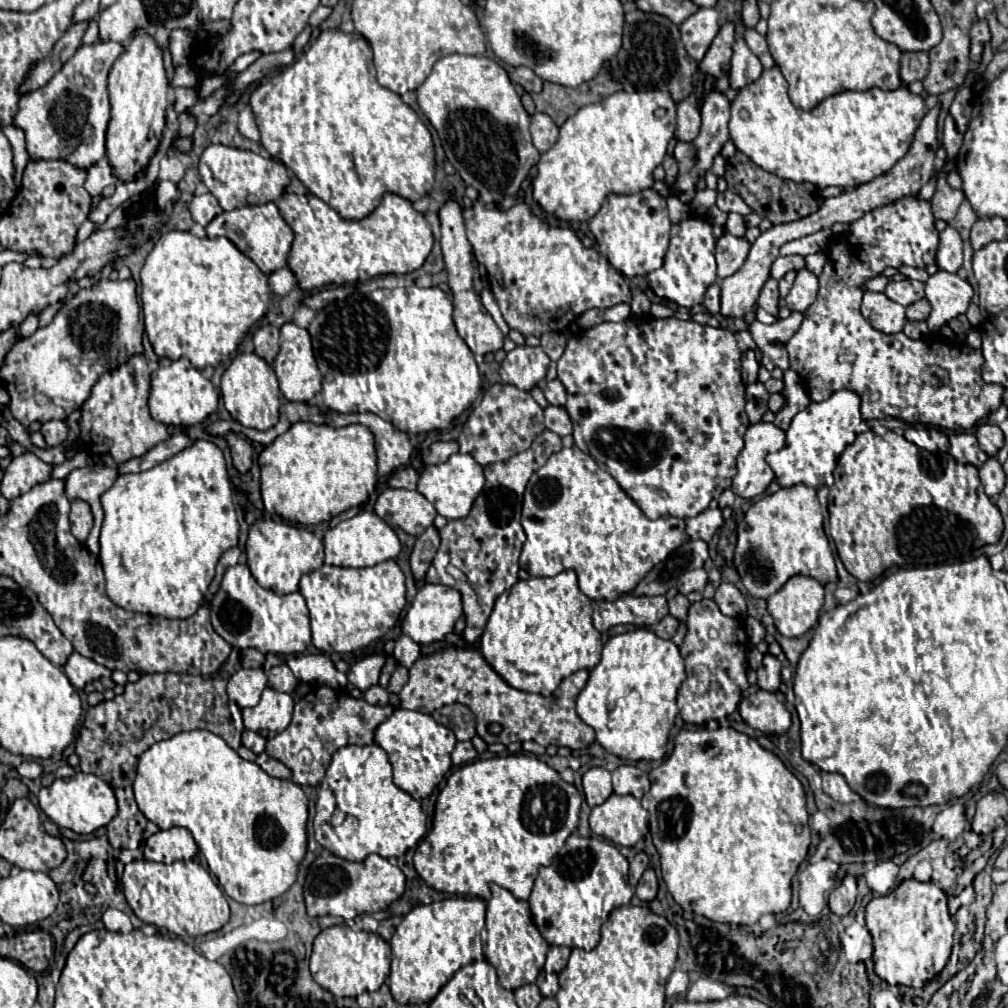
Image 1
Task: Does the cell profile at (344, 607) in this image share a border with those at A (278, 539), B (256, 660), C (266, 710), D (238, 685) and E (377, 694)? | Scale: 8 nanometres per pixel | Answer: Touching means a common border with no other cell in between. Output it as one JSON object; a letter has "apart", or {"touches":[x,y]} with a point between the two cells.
{"A":{"touches":[306,573]},"B":"apart","C":"apart","D":"apart","E":"apart"}

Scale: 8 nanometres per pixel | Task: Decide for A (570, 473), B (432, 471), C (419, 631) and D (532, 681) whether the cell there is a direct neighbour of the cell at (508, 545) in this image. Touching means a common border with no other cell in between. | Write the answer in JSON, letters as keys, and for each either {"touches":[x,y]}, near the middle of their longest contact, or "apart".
{"A":{"touches":[522,503]},"B":{"touches":[474,499]},"C":{"touches":[450,588]},"D":{"touches":[493,606]}}

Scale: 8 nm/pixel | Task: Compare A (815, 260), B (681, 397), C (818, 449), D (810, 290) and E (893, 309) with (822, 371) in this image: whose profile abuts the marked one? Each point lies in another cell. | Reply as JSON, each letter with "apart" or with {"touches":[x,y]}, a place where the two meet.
{"A":{"touches":[824,263]},"B":"apart","C":{"touches":[842,389]},"D":{"touches":[816,294]},"E":{"touches":[870,323]}}

